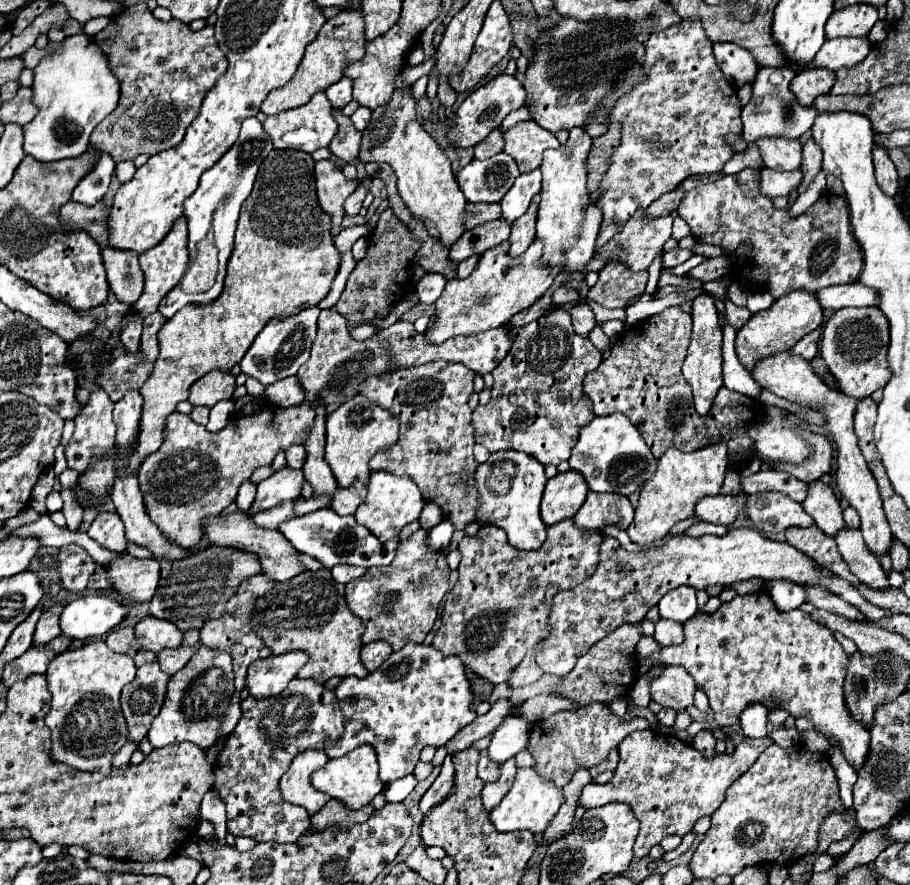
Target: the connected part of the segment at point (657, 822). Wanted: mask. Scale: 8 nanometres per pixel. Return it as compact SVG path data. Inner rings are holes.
M637 730L625 736L619 744L619 766L613 772L613 778L607 784L587 784L579 798L579 804L585 808L605 806L609 802L625 802L631 806L633 814L639 820L639 833L635 842L635 856L643 858L649 850L659 844L665 836L677 834L685 836L693 830L693 824L707 814L713 814L723 798L727 788L743 776L751 764L771 746L771 738L751 740L745 738L737 744L733 754L715 752L711 760L703 752L695 750L691 744L669 736L669 740L653 730Z

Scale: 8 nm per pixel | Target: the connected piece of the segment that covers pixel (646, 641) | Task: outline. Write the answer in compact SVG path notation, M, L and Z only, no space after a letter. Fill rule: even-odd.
M643 636L643 638L639 640L639 644L637 644L637 656L645 658L645 656L649 656L651 652L655 652L655 650L659 650L659 648L661 648L661 646L655 644L651 636Z

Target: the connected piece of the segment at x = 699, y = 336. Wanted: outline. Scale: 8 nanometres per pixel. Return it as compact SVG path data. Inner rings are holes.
M701 294L693 300L693 332L691 332L691 342L687 348L687 356L683 362L683 376L693 388L693 398L695 398L695 410L701 416L707 416L711 412L713 400L723 386L723 374L721 374L721 338L723 330L719 326L719 314L715 308L715 300L709 294Z

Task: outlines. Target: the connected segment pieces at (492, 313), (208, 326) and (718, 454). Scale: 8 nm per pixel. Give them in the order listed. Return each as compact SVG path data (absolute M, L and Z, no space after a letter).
M505 240L503 244L499 244L497 248L487 250L479 262L477 268L471 272L469 278L465 280L449 280L441 298L435 302L437 312L425 332L427 340L431 340L433 344L441 344L451 336L457 334L477 334L477 332L485 332L489 328L499 328L503 326L513 314L521 312L523 308L529 308L535 300L539 300L539 296L543 296L543 292L549 290L549 286L553 284L555 276L561 272L559 266L545 266L545 264L537 264L543 250L537 252L537 256L533 254L523 254L519 258L511 258L509 254L509 240Z
M273 150L261 164L259 168L259 178L257 178L257 184L255 184L255 190L251 192L251 196L247 198L243 210L241 210L241 218L239 218L239 224L237 224L237 234L235 234L235 250L233 250L233 256L229 258L229 266L227 266L227 278L225 278L225 288L219 296L219 300L215 300L215 304L209 304L209 306L195 306L195 304L189 304L187 308L181 308L171 320L167 320L167 324L159 330L159 356L155 360L155 368L151 372L151 376L147 378L147 382L141 386L141 396L145 398L143 402L143 412L141 412L141 420L139 420L139 434L137 434L137 448L135 452L131 452L129 456L129 466L127 466L127 472L135 472L139 470L139 466L143 464L143 460L147 456L151 456L155 452L155 448L159 448L165 440L163 436L163 430L165 430L165 422L167 422L167 416L171 412L177 410L177 404L187 400L189 398L189 388L193 382L197 382L201 376L205 376L207 372L211 370L223 370L223 372L229 372L235 364L239 364L245 356L245 352L251 348L253 340L257 338L259 330L265 328L265 324L273 318L289 318L293 314L299 314L303 308L311 308L311 306L317 306L331 290L331 284L339 272L339 264L341 264L341 254L337 252L335 244L333 244L333 236L331 236L331 216L327 212L321 210L319 202L317 202L317 194L315 194L315 176L313 176L313 164L315 160L311 158L311 154L307 152L301 152L301 150Z
M725 442L709 444L695 452L681 452L677 448L669 448L659 458L659 468L655 476L641 490L639 506L635 510L635 520L627 528L629 538L639 546L665 538L679 520L693 516L699 498L719 494L719 488L725 480L727 466L729 466L729 452Z

